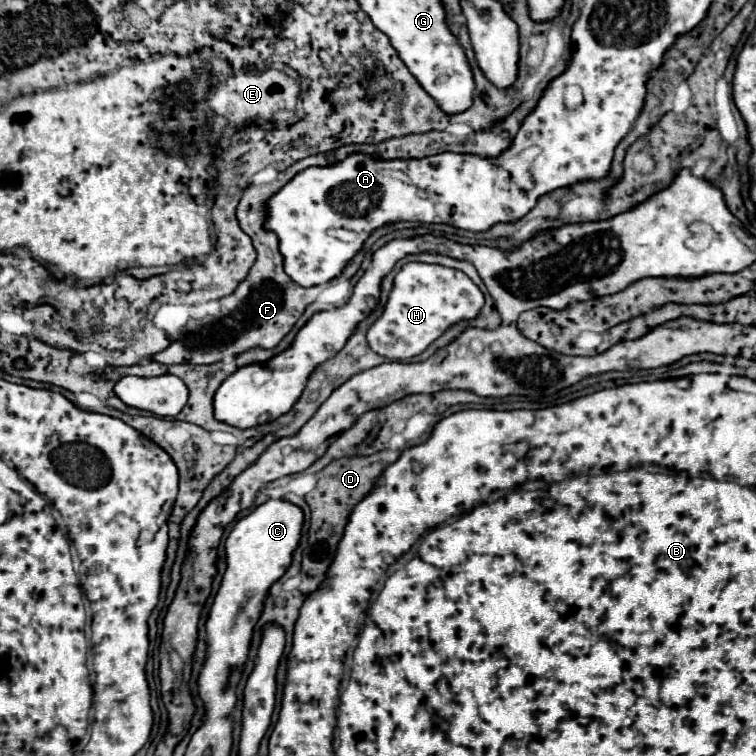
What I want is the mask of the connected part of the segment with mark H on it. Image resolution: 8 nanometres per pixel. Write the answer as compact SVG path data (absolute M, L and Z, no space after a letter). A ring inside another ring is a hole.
M407 263L395 277L383 315L367 333L369 347L389 361L403 361L423 353L451 325L475 319L485 305L481 289L457 269L427 263Z

